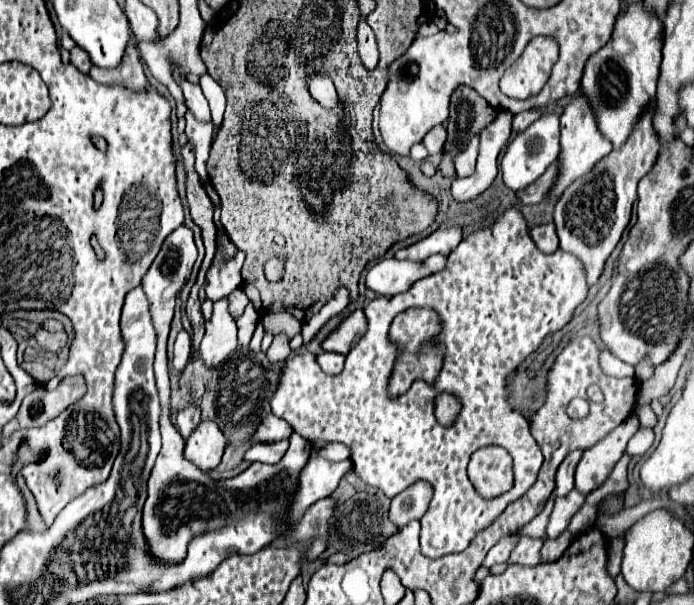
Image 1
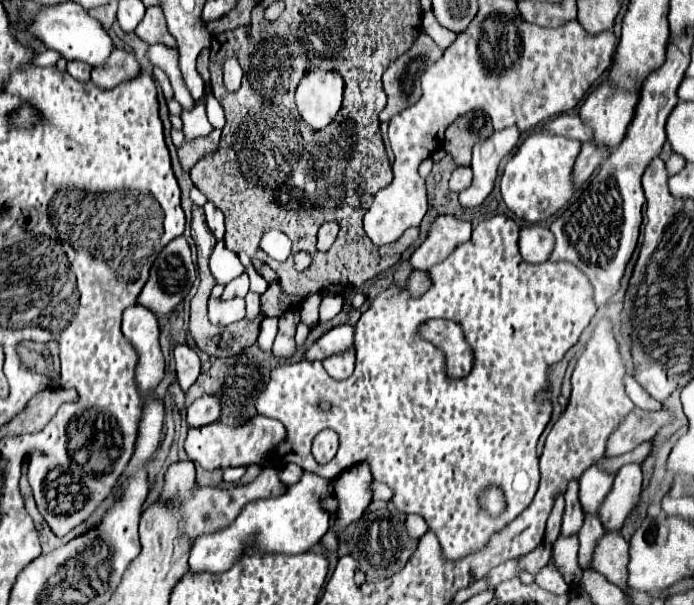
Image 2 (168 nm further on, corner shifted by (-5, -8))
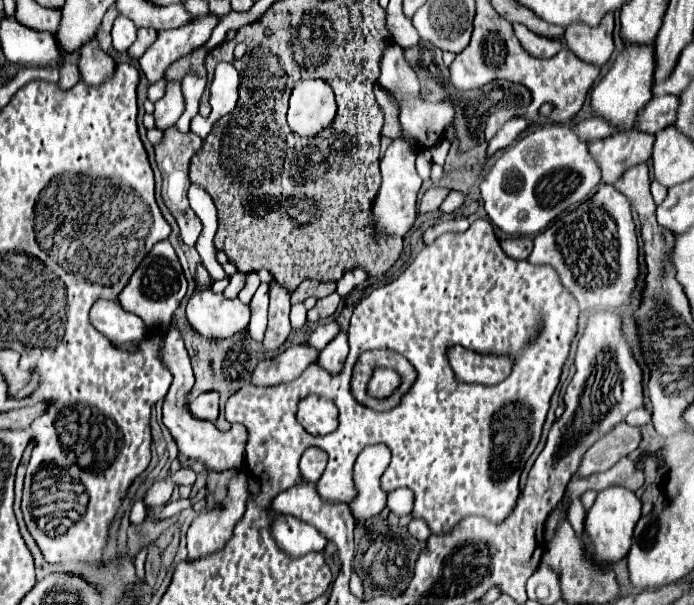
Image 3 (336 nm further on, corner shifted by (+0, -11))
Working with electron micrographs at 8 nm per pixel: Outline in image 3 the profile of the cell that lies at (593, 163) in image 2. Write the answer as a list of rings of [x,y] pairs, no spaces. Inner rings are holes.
[[[631,128],[629,132],[611,134],[605,140],[589,142],[589,152],[601,166],[603,182],[615,182],[627,168],[649,160],[653,142],[655,136]]]

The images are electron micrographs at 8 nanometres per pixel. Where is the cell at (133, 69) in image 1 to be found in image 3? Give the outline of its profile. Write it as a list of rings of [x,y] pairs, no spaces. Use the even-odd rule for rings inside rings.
[[[91,40],[81,48],[79,70],[81,70],[83,82],[87,82],[89,86],[99,86],[109,78],[113,78],[115,60],[99,48],[97,40]]]

